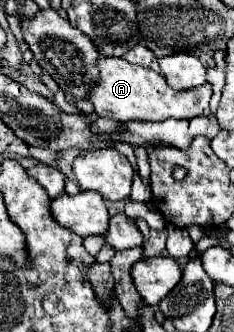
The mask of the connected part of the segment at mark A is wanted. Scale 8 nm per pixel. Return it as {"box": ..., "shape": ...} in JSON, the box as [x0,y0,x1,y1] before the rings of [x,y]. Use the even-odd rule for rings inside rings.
{"box":[89,57,213,123],"shape":[[[101,57],[99,69],[101,69],[101,77],[97,81],[97,87],[91,91],[89,99],[93,101],[95,111],[101,117],[109,117],[125,123],[125,121],[165,121],[169,117],[191,119],[199,115],[203,117],[211,115],[209,111],[209,99],[213,95],[211,83],[203,83],[201,87],[187,91],[175,91],[173,87],[169,87],[169,83],[161,73],[113,57]]]}

